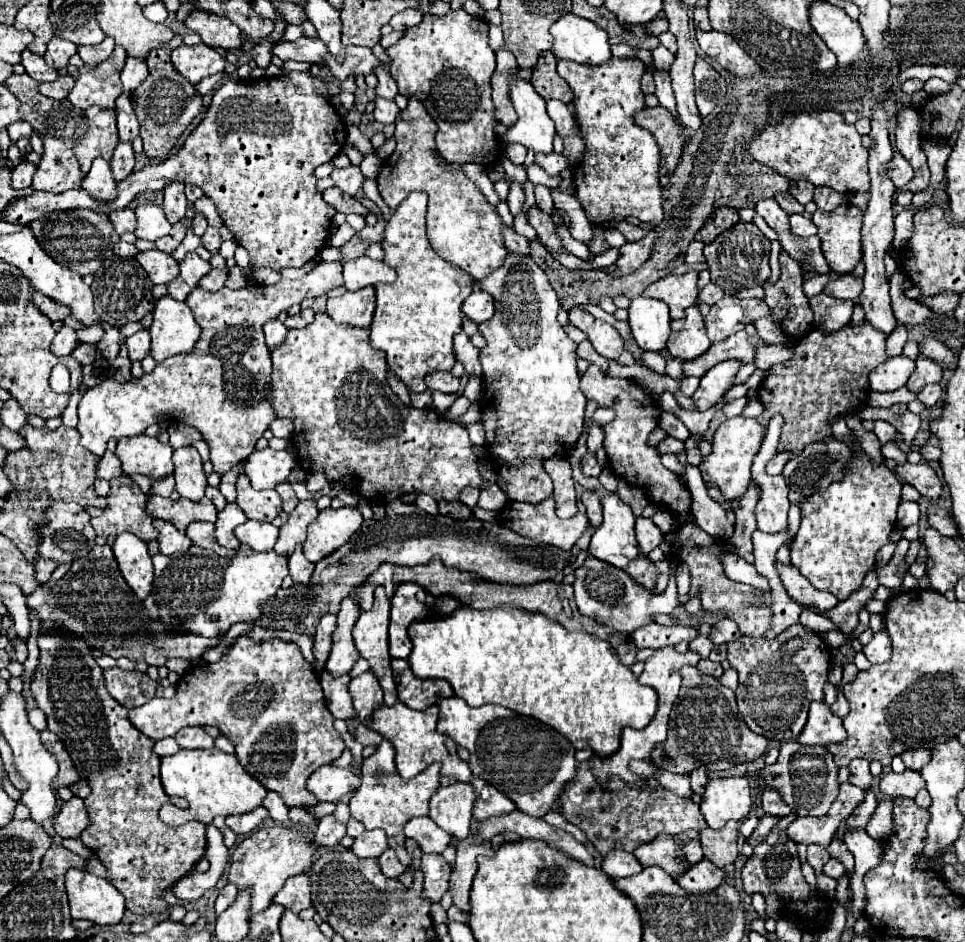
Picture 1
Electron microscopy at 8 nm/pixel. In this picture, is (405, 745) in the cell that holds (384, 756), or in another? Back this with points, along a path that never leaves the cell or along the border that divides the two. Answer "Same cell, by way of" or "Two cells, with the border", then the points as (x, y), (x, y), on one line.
Two cells, with the border (383, 739), (389, 740), (392, 743), (392, 746), (394, 746), (395, 748), (395, 765), (399, 774)

